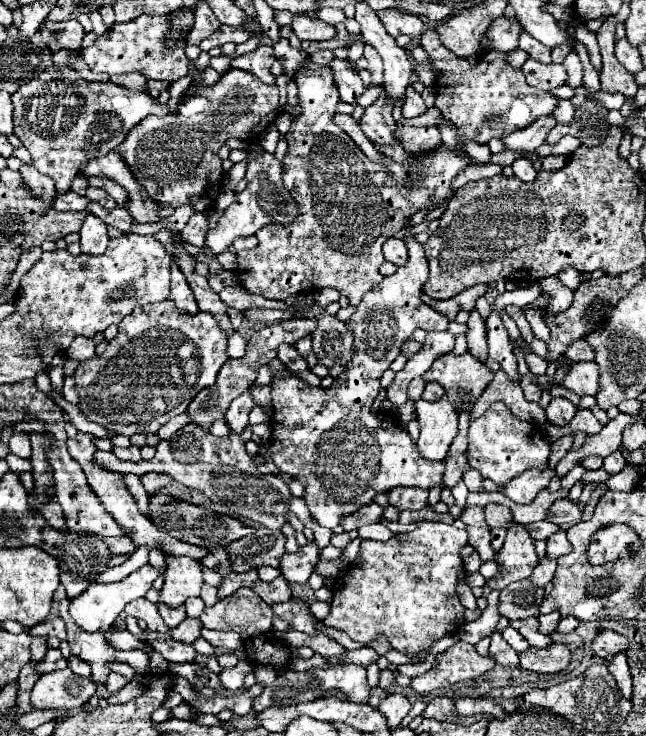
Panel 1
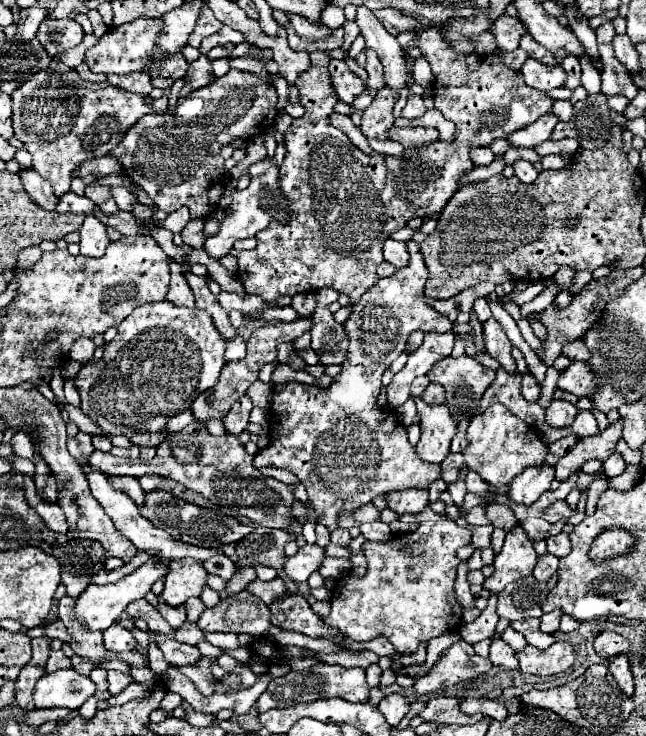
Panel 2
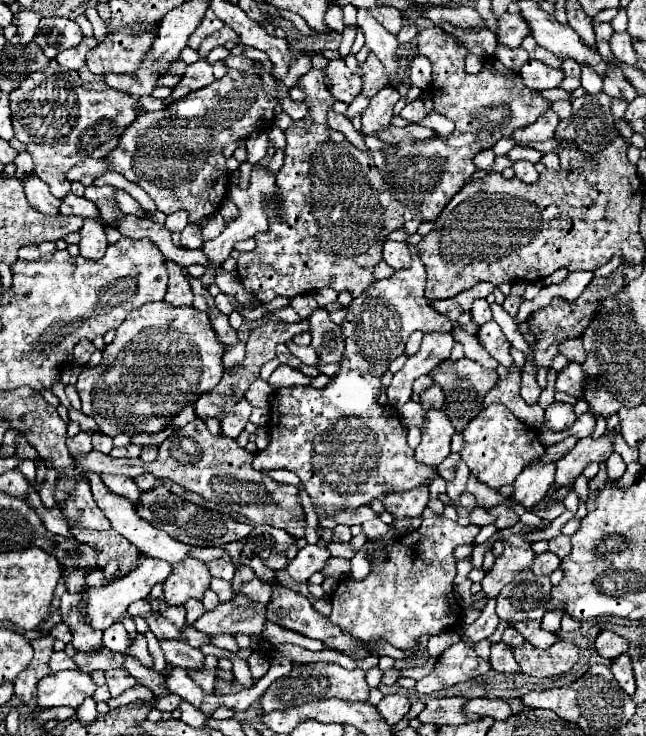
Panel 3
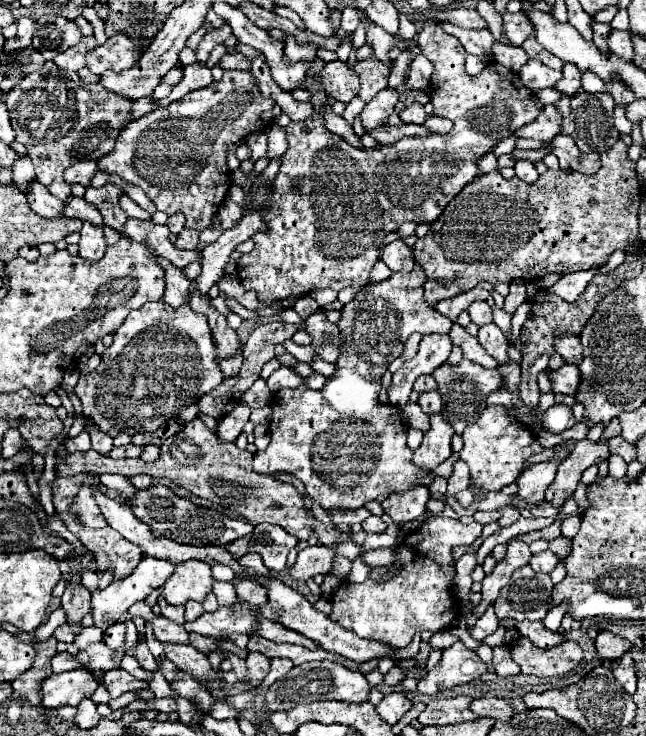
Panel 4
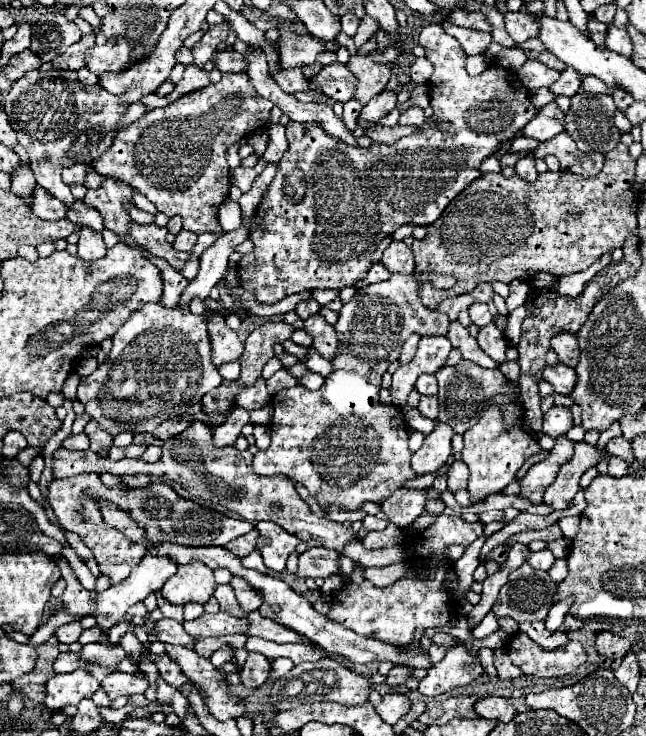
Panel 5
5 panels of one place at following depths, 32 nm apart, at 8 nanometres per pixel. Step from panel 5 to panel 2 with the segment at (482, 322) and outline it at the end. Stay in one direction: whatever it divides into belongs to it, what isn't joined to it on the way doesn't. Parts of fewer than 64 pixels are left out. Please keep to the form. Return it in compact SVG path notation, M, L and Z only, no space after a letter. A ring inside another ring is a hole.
M478 298L478 300L474 302L474 310L472 310L472 312L476 312L476 318L478 318L480 322L486 322L486 320L492 316L486 298Z

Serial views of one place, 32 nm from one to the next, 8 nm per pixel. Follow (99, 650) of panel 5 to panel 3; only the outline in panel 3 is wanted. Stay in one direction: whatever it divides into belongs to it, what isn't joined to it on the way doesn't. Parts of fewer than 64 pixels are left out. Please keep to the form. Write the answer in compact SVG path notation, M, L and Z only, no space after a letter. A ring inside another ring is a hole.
M100 646L100 652L78 652L74 656L74 662L78 664L78 670L94 672L94 670L122 668L124 656L120 652L110 652L108 648Z

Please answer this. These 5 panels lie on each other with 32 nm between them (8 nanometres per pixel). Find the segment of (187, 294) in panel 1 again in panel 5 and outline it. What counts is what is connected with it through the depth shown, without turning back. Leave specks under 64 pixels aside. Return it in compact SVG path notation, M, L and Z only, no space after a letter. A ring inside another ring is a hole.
M146 252L144 256L148 256L148 260L152 260L152 264L156 264L160 268L160 274L164 278L164 290L162 290L160 304L164 304L166 308L176 308L178 302L180 302L180 296L182 296L184 288L188 286L188 280L178 270L174 270L166 260L156 258L150 252Z

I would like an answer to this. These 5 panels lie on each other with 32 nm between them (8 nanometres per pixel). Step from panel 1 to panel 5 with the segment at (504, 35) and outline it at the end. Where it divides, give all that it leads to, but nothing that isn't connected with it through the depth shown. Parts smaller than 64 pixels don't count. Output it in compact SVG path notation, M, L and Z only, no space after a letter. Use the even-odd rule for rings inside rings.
M518 10L518 12L508 12L504 16L506 20L506 30L512 36L516 44L526 42L528 38L538 36L538 24L536 24L536 14Z

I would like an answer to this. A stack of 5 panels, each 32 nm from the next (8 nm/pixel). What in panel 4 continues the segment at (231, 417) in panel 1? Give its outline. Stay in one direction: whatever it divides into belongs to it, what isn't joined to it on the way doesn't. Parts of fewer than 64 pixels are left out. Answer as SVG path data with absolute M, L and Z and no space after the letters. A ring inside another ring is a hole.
M236 404L234 410L232 410L228 416L224 416L224 418L220 420L220 424L218 424L216 436L220 438L220 442L234 442L234 440L240 436L244 424L248 422L250 412L252 412L252 410L250 410L246 404Z

